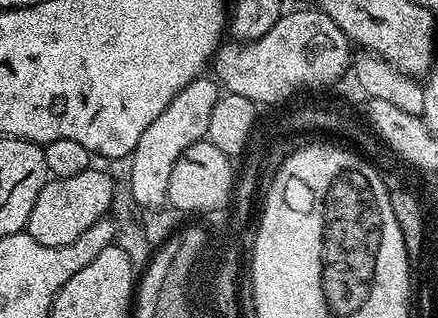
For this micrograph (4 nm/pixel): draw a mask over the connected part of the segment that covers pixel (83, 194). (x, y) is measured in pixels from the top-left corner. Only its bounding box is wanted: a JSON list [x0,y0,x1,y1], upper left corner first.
[26,168,116,247]

